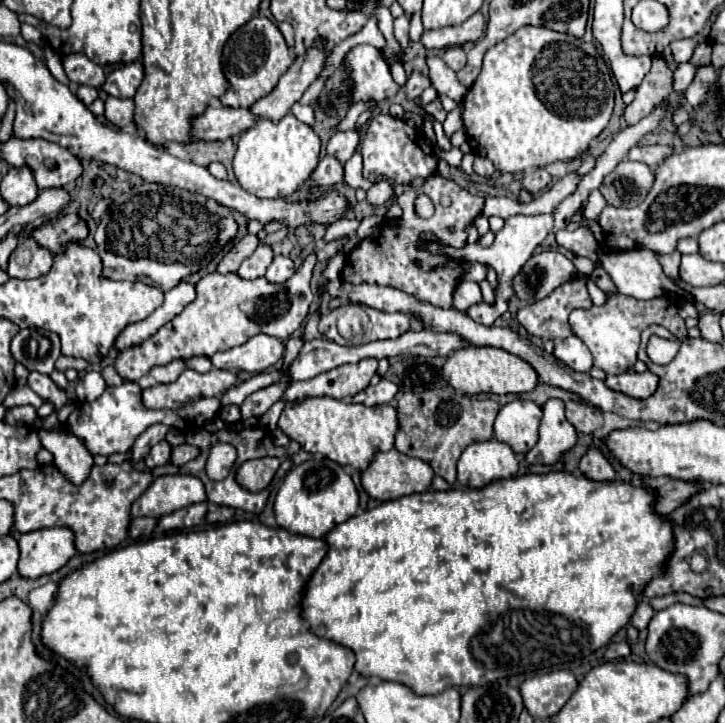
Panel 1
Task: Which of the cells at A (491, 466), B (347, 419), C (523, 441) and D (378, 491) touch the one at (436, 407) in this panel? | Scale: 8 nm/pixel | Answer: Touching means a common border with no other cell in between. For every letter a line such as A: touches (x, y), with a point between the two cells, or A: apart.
A: touches (461, 454)
B: touches (398, 424)
C: touches (493, 422)
D: touches (418, 458)

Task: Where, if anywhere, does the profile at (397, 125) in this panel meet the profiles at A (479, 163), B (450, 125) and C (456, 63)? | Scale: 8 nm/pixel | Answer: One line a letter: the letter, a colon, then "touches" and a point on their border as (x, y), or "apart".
A: apart
B: apart
C: apart

